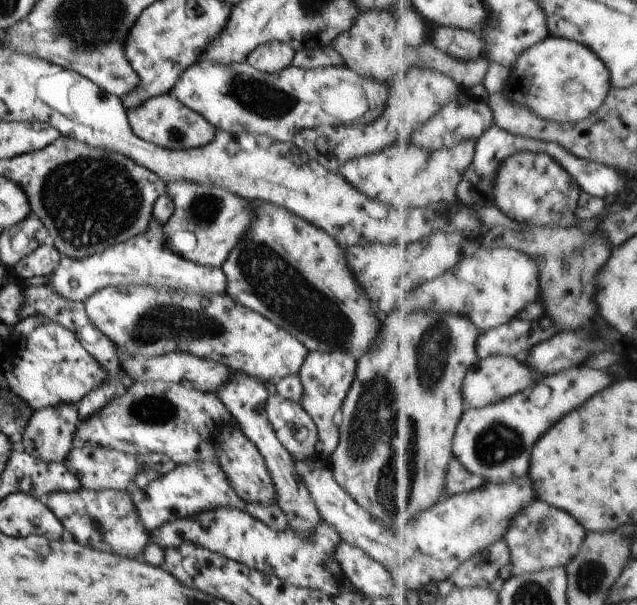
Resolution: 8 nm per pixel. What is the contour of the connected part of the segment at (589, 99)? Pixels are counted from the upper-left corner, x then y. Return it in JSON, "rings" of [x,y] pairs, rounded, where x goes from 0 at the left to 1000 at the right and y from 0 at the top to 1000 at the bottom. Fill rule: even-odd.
{"rings":[[[865,58],[816,94],[813,107],[801,116],[791,154],[813,177],[829,177],[857,198],[907,203],[942,183],[961,142],[961,117],[929,79],[904,64]]]}

